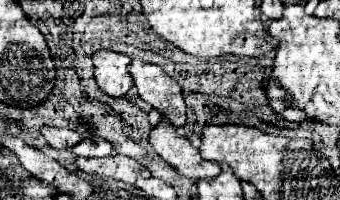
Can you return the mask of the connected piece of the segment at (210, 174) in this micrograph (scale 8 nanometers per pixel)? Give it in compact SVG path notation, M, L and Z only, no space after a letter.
M166 118L156 128L152 128L150 144L172 168L178 170L180 176L186 176L192 182L214 180L222 172L218 162L202 160L200 152L190 144L190 140L180 138L176 128Z

